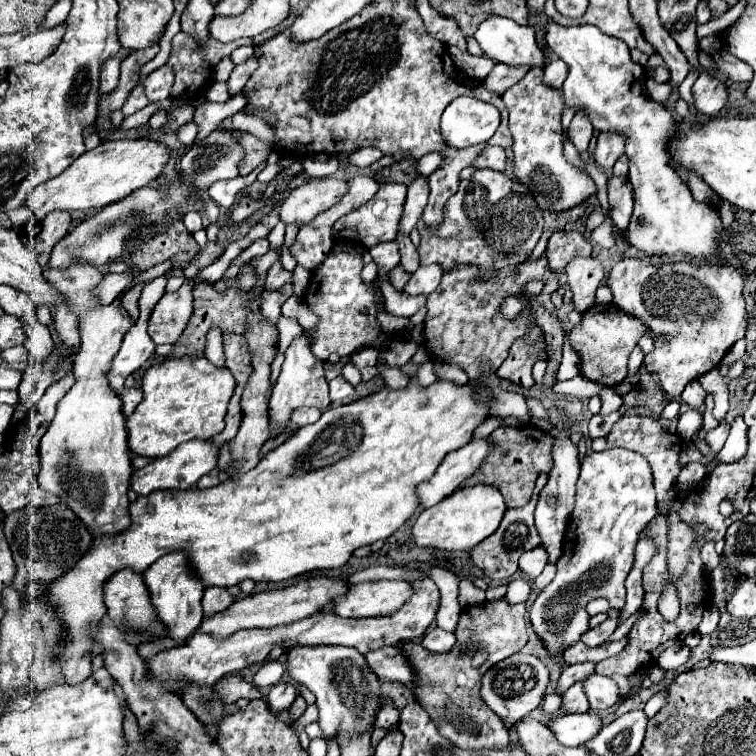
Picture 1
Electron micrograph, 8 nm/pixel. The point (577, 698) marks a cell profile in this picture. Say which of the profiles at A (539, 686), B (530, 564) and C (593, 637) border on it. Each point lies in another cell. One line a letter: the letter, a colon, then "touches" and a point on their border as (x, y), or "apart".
A: apart
B: apart
C: apart

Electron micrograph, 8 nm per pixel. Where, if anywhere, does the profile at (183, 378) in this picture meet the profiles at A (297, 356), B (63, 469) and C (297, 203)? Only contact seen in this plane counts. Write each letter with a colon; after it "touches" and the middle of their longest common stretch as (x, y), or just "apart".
A: apart
B: touches (127, 436)
C: apart

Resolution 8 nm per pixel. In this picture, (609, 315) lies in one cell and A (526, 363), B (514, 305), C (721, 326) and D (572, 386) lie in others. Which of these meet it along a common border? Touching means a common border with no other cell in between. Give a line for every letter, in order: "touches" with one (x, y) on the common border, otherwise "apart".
A: apart
B: apart
C: touches (634, 316)
D: touches (591, 380)

